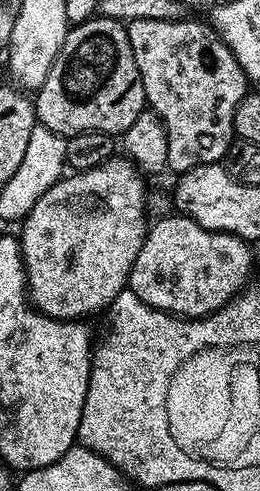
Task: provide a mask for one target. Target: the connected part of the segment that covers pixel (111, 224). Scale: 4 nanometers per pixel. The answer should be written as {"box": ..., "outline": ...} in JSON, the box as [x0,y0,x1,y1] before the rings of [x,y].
{"box":[19,156,147,320],"outline":[[[114,156],[102,164],[102,166],[62,176],[55,185],[47,188],[47,192],[43,192],[43,196],[39,196],[35,208],[31,208],[31,212],[20,223],[19,229],[21,229],[21,234],[19,233],[19,241],[21,244],[21,258],[25,261],[27,297],[30,303],[36,306],[41,314],[46,314],[52,318],[64,318],[66,320],[85,320],[88,319],[88,314],[97,314],[100,310],[101,313],[108,311],[109,307],[113,305],[115,296],[119,296],[119,292],[128,287],[129,273],[135,264],[135,256],[139,256],[139,248],[143,248],[143,240],[145,239],[145,231],[147,229],[147,221],[145,222],[147,198],[145,202],[144,180],[146,181],[142,171],[128,157]]]}

